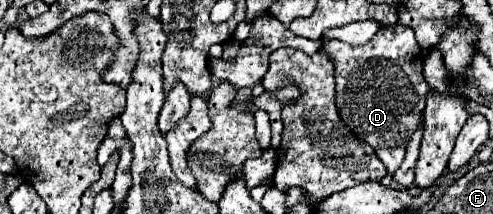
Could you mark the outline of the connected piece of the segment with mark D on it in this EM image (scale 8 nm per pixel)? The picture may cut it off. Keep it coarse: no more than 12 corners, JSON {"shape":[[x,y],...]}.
{"shape":[[413,29],[327,41],[337,111],[393,175],[427,93]]}

